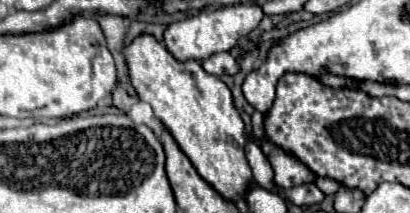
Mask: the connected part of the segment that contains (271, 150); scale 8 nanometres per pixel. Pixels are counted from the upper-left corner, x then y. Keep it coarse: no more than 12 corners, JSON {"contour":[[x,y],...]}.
{"contour":[[261,139],[273,183],[291,189],[315,181],[315,173],[279,145]]}

